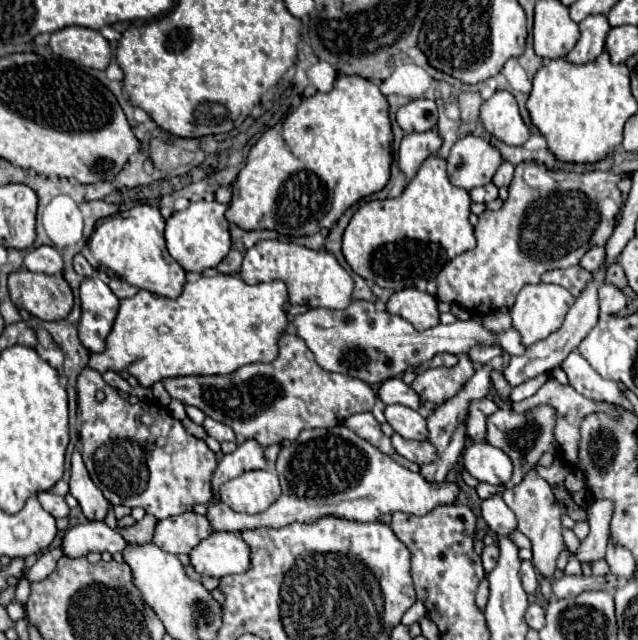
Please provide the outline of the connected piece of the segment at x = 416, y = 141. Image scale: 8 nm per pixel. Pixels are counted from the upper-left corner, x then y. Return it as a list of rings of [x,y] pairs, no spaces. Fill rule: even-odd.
[[[433,128],[431,132],[405,134],[399,148],[399,168],[401,172],[405,172],[407,180],[411,180],[417,174],[423,160],[435,154],[441,148],[441,144],[443,144],[443,138],[439,136],[437,128]]]

